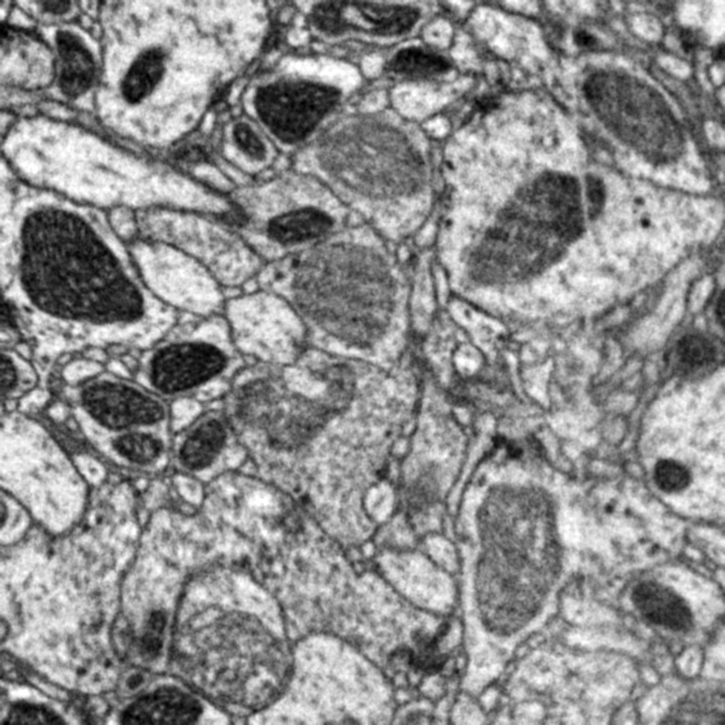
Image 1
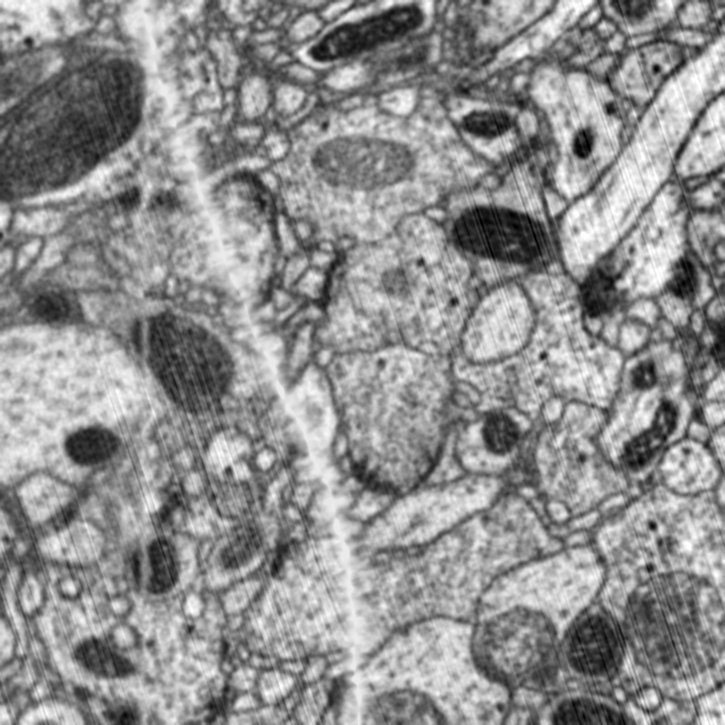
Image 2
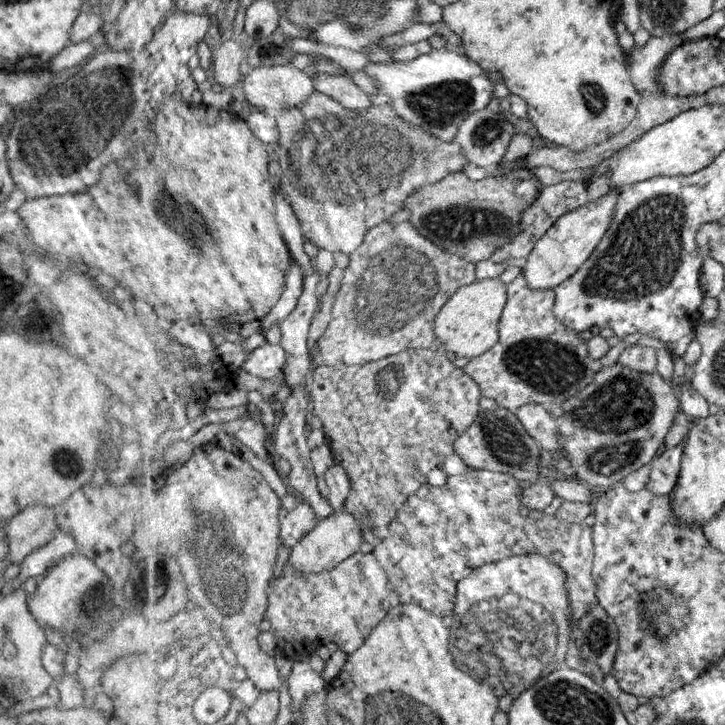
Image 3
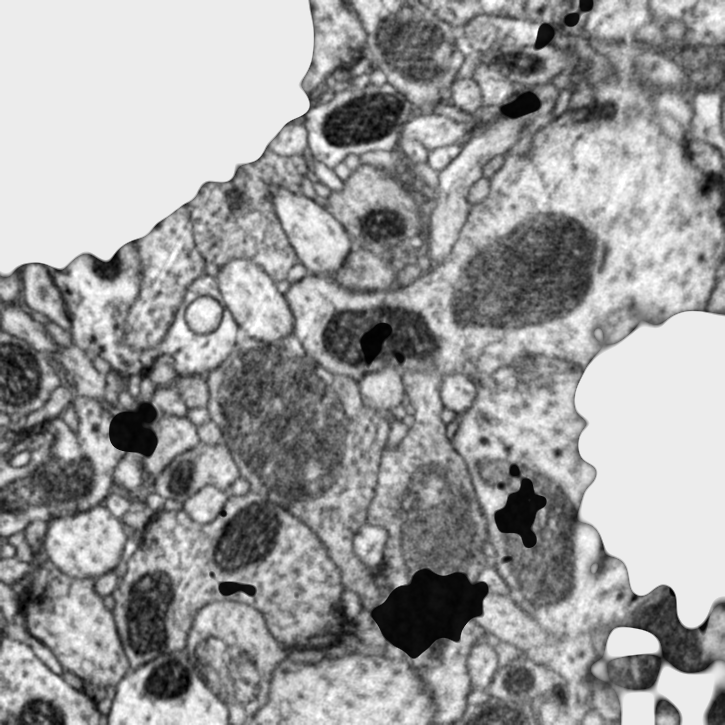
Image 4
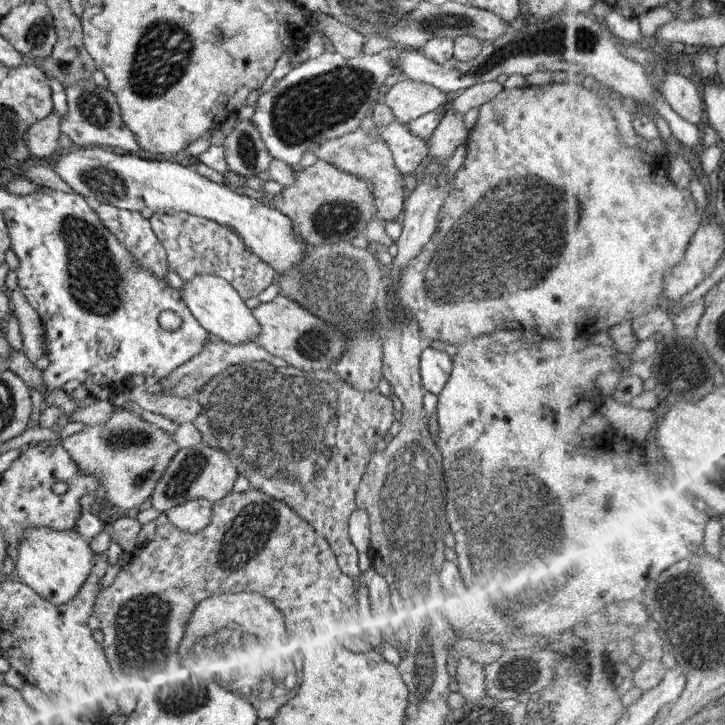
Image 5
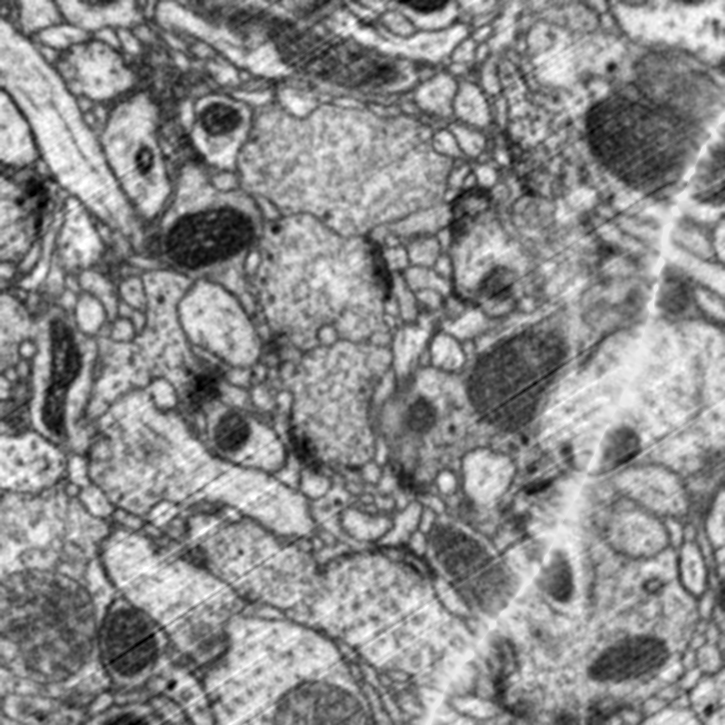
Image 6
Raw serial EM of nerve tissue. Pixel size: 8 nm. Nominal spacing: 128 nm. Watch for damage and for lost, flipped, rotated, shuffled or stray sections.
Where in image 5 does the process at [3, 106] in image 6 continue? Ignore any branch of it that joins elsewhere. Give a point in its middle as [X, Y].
[98, 176]

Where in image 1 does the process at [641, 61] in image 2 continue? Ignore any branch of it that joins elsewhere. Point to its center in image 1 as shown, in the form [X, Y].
[1, 55]

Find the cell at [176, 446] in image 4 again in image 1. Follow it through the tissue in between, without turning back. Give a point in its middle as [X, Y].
[122, 420]

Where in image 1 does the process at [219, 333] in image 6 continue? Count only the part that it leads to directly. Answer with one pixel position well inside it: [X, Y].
[265, 330]

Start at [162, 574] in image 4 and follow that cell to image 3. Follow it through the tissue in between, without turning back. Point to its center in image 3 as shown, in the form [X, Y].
[443, 530]

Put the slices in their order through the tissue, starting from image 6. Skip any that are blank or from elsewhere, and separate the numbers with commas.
6, 2, 3, 1, 5, 4

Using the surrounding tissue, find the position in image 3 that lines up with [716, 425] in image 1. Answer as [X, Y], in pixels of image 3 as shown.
[10, 408]

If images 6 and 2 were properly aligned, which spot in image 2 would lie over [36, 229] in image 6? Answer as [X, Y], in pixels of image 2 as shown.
[686, 230]

